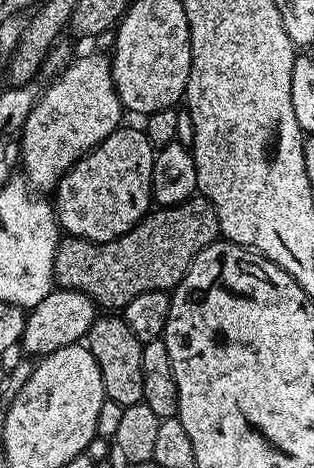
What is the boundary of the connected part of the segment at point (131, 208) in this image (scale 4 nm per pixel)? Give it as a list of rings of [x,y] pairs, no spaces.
[[[119,128],[71,169],[70,174],[59,183],[56,221],[67,235],[87,238],[93,242],[107,242],[124,236],[137,222],[146,217],[152,206],[151,186],[156,148],[146,139],[145,129]]]

